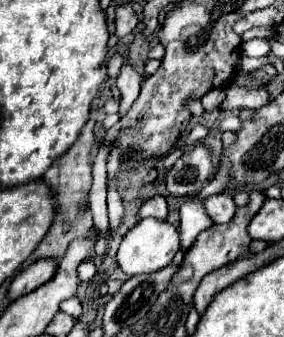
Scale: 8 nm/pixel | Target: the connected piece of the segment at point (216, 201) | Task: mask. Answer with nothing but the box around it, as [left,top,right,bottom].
[204,193,236,223]

